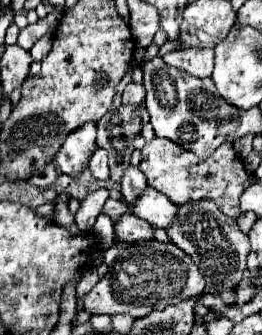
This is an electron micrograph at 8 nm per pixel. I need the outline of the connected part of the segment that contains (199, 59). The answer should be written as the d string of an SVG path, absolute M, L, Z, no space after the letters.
M213 49L173 51L173 53L163 55L163 61L173 67L185 69L187 73L199 79L205 79L205 77L211 77L211 71L213 71Z

